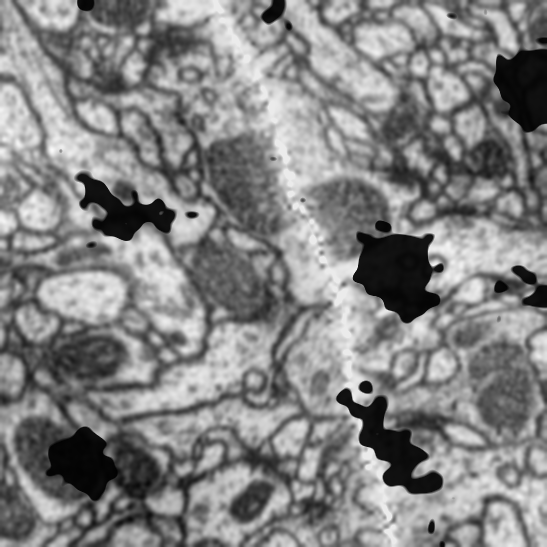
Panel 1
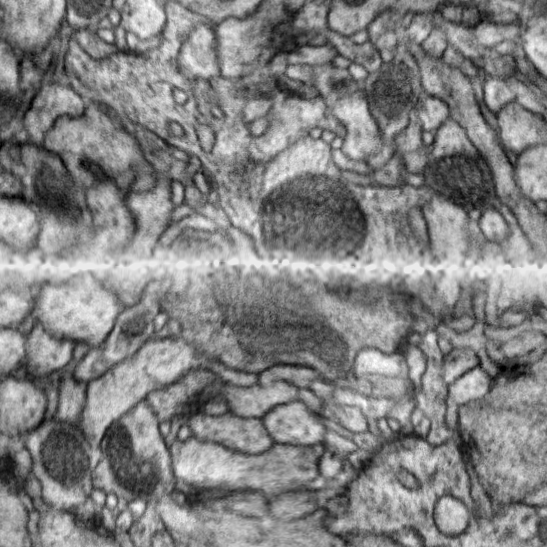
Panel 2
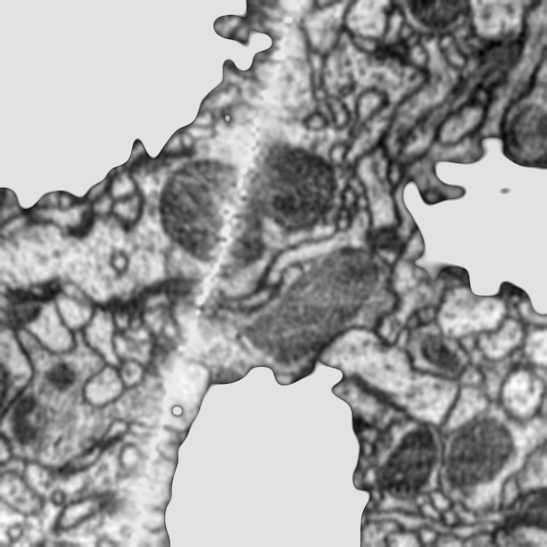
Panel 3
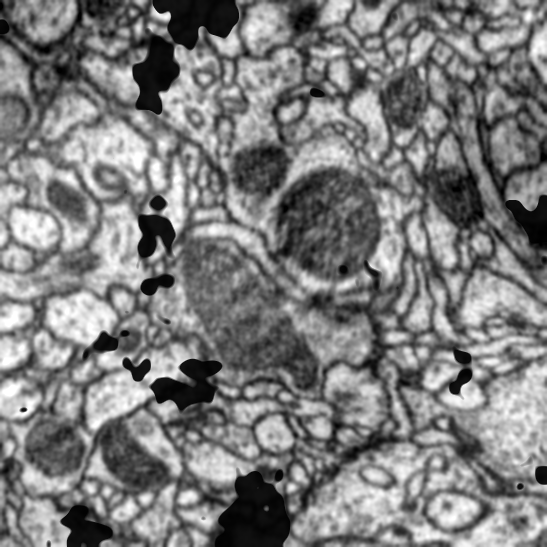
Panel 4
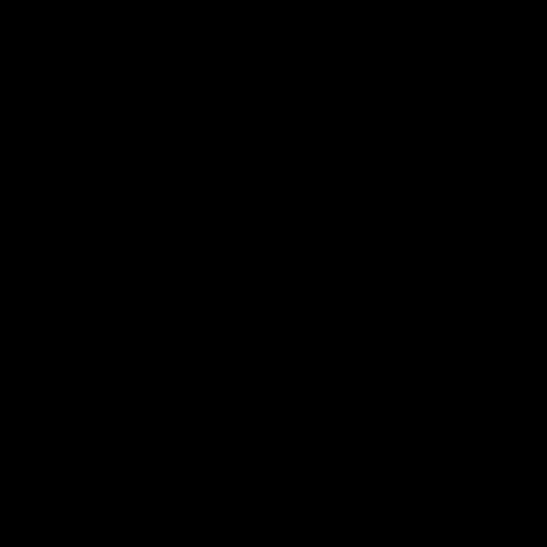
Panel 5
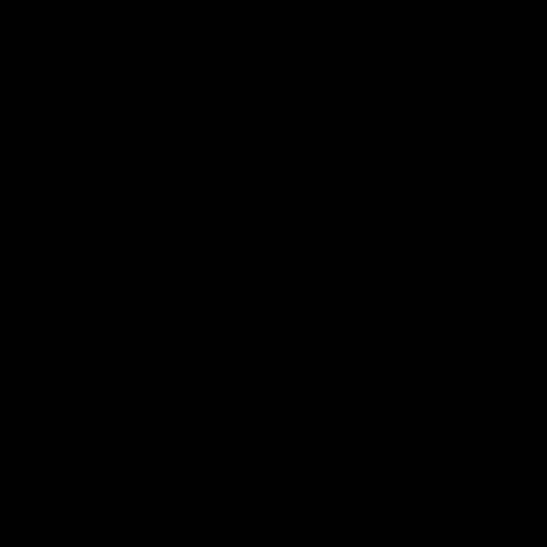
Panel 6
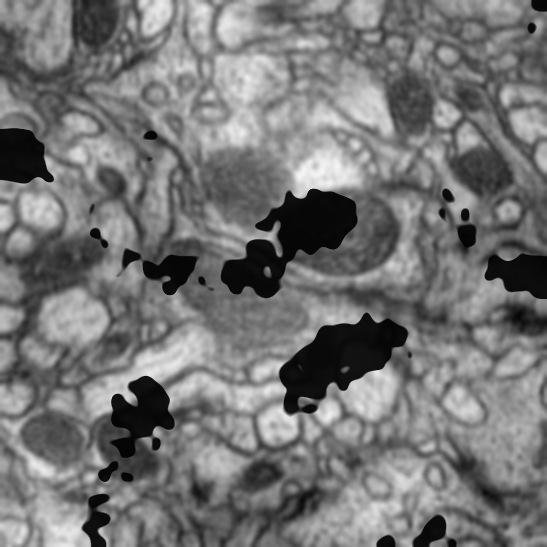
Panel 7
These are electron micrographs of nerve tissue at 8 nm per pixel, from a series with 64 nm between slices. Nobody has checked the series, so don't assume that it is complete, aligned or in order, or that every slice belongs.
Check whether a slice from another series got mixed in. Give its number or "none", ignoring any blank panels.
none

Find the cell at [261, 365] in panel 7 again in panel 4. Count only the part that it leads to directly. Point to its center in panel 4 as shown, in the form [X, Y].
[263, 388]

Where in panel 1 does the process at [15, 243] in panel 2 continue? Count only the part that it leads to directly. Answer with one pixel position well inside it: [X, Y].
[40, 212]

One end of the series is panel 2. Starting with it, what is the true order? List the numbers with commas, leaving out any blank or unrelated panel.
2, 4, 7, 3, 1

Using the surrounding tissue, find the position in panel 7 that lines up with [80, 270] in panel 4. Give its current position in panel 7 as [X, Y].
[77, 264]

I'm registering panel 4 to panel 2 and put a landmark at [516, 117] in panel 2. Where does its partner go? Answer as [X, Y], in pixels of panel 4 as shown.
[509, 136]

